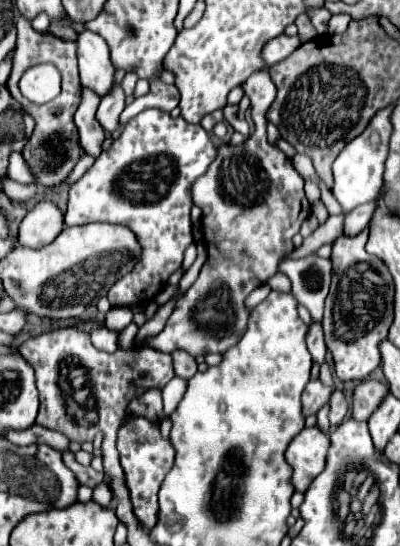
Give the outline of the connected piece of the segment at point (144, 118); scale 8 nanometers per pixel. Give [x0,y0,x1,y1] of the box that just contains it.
[65,110,217,306]

